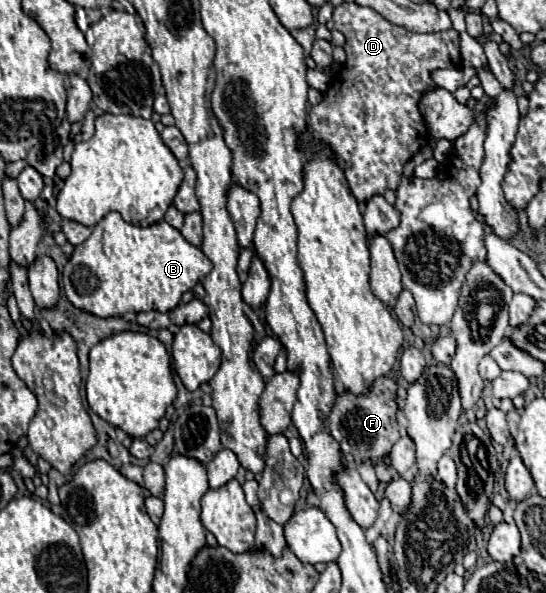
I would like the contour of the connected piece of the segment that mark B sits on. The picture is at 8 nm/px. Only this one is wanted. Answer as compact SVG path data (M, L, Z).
M110 212L94 226L90 238L76 246L74 254L70 256L68 264L62 270L62 282L66 298L76 308L90 312L98 318L110 318L110 316L122 316L126 312L150 312L150 310L170 312L172 308L178 306L182 294L192 290L210 270L212 264L202 254L202 250L188 244L184 236L176 228L170 228L170 224L166 224L164 220L140 228L124 222L118 212Z

